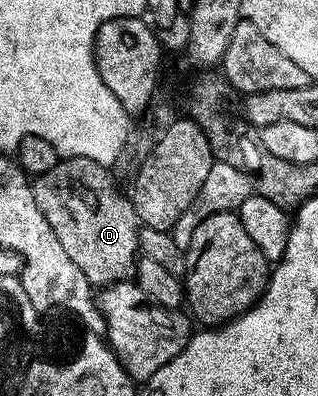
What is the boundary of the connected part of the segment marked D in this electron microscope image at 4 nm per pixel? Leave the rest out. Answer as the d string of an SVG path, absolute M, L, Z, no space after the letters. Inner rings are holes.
M64 158L49 172L38 175L34 179L31 191L37 200L37 208L49 220L49 228L61 240L61 248L65 248L65 256L81 268L84 278L95 288L106 288L112 282L121 282L134 275L139 253L139 232L141 223L133 208L130 197L115 187L115 178L106 166L84 158Z

